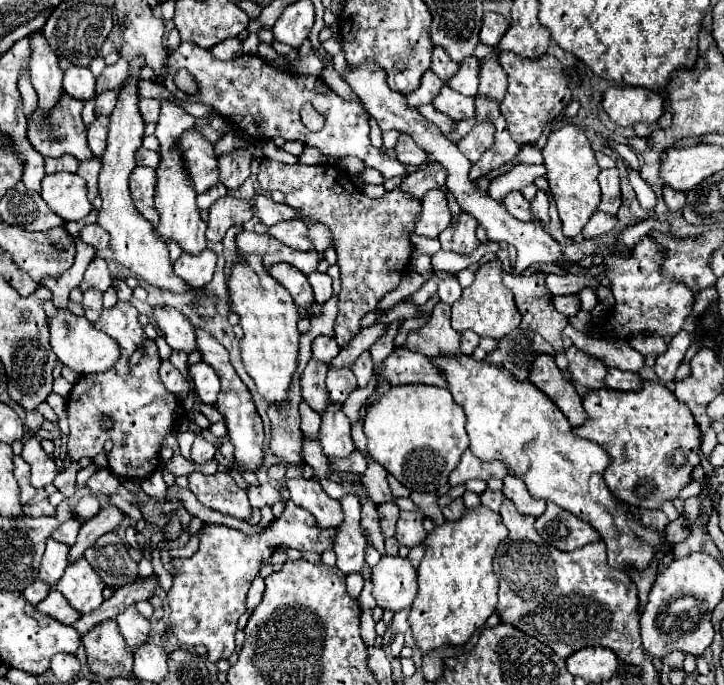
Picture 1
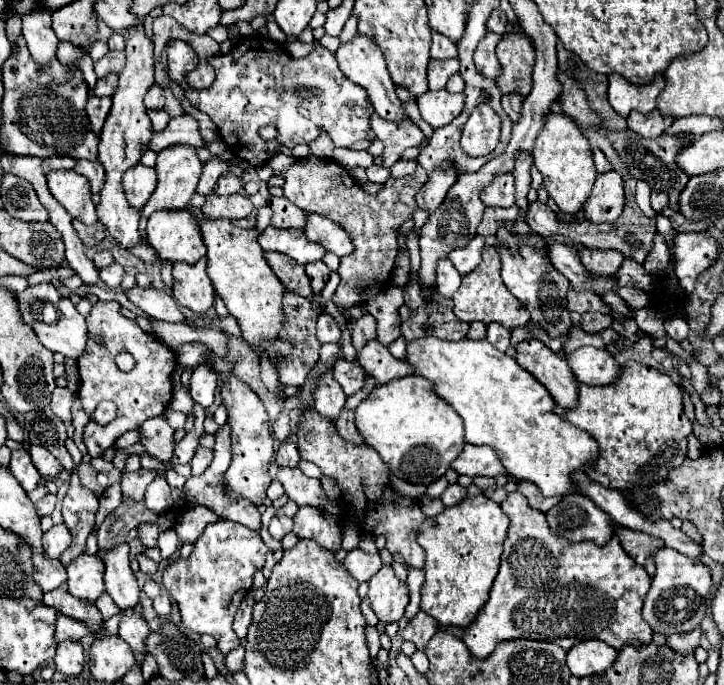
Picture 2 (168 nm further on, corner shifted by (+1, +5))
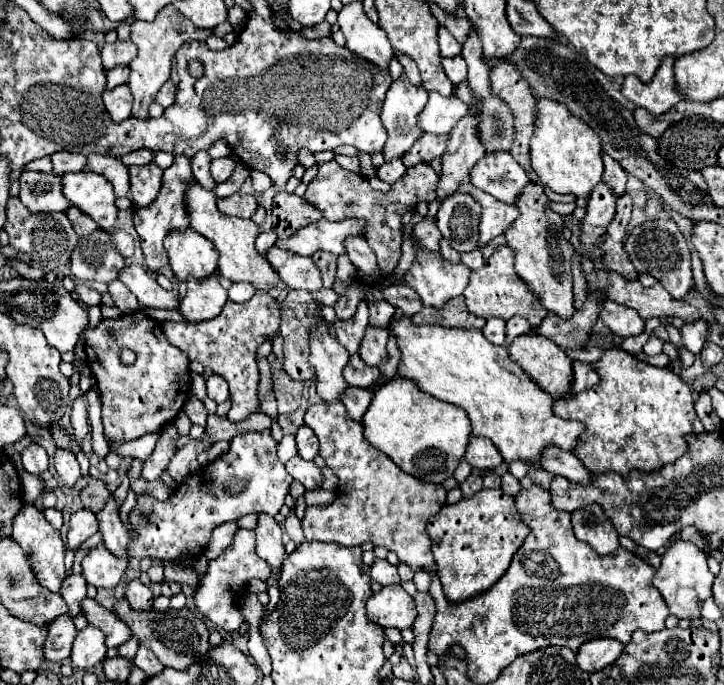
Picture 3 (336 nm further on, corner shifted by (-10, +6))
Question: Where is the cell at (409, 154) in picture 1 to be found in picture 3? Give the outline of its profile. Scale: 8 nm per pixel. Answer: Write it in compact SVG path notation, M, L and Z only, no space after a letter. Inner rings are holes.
M408 79L394 81L386 93L382 105L382 125L388 131L388 141L384 147L384 159L392 161L402 157L418 137L422 137L422 129L418 127L418 115L428 101L428 93L424 87L414 87Z

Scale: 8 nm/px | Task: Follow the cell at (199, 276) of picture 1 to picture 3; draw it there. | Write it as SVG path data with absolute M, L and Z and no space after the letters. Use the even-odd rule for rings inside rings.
M212 273L208 281L188 281L186 297L180 301L180 313L190 323L200 323L218 317L222 305L228 301L228 291L220 285L218 275Z

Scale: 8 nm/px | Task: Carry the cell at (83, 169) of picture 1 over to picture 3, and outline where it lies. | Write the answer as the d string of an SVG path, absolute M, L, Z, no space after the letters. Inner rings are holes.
M90 155L84 169L104 175L114 185L114 191L118 197L128 197L128 191L130 191L128 167L120 159L106 157L106 155Z

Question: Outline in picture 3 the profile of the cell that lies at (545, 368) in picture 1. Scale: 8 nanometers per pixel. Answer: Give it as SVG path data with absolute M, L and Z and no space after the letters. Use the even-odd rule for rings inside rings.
M522 335L514 339L508 353L552 397L564 397L572 389L572 359L554 341Z

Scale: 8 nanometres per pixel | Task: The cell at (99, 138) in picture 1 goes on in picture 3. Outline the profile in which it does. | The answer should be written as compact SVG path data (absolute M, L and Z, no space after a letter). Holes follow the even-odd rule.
M120 85L114 89L108 89L102 93L102 101L112 117L114 123L124 121L130 117L130 109L132 109L132 93L128 89L128 85Z

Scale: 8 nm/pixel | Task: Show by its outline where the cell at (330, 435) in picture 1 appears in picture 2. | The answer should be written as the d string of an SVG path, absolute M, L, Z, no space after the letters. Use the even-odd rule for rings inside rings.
M327 368L317 378L317 388L313 392L313 406L319 414L325 414L329 420L337 420L343 406L345 406L345 394L339 386L339 382L333 378L333 370Z

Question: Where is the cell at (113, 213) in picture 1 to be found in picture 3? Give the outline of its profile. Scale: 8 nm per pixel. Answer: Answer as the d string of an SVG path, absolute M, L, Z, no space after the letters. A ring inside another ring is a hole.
M166 5L164 9L158 11L154 21L134 21L130 27L130 41L138 47L136 59L130 63L130 91L134 95L134 107L132 107L132 117L136 119L148 119L148 107L154 101L156 93L160 87L170 79L170 67L172 67L172 57L176 49L190 39L206 41L212 35L212 29L200 29L194 27L190 19L186 19L174 5Z

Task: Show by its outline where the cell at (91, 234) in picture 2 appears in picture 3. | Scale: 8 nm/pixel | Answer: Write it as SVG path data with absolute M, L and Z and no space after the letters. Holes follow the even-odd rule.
M68 207L66 215L68 215L68 219L72 221L72 227L76 229L76 235L78 235L78 237L88 237L92 231L98 231L98 229L100 229L88 215L84 215L84 213L82 213L80 209L76 209L76 207Z

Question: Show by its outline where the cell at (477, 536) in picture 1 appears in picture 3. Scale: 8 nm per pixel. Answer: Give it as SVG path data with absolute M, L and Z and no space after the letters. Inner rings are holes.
M482 489L470 499L444 505L428 519L426 529L432 539L438 579L450 603L462 603L488 591L506 573L514 553L530 533L514 507L514 499L502 489Z

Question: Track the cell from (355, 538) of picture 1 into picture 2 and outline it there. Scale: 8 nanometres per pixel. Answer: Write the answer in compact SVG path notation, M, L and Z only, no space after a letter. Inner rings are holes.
M351 550L343 560L345 568L357 582L369 582L373 574L377 574L383 566L379 554L365 554L363 550Z

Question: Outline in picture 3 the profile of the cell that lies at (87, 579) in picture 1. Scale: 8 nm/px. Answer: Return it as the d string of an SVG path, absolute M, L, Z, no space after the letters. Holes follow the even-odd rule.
M104 545L90 549L82 559L82 575L86 583L94 585L96 589L114 589L120 583L126 567L128 559L114 557Z

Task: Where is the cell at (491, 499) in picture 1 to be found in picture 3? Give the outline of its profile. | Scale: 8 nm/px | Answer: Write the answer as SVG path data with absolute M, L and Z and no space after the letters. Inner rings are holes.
M506 473L506 475L502 477L502 491L504 491L506 495L514 497L514 495L520 491L520 483L518 483L518 479L514 479L510 473Z

